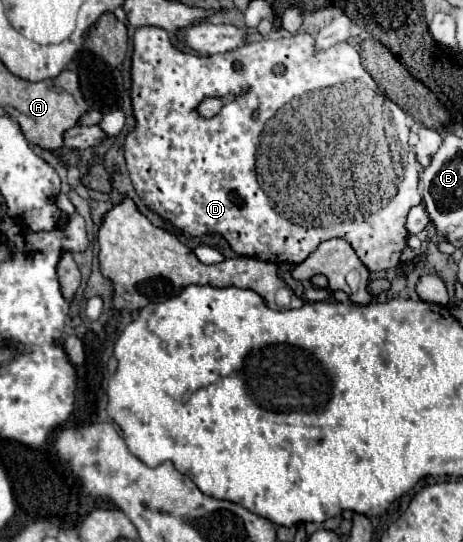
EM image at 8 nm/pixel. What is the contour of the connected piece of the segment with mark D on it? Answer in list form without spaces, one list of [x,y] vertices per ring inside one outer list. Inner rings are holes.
[[[139,27],[133,35],[133,57],[131,57],[131,101],[133,101],[133,117],[135,129],[125,139],[125,161],[127,171],[131,175],[133,187],[139,199],[161,217],[161,221],[171,223],[173,227],[181,229],[187,235],[203,237],[207,233],[219,233],[227,239],[231,249],[237,255],[255,257],[269,263],[301,263],[307,259],[321,241],[339,237],[347,241],[355,253],[365,253],[365,249],[377,249],[381,253],[405,249],[409,231],[405,229],[405,217],[409,209],[421,203],[419,193],[419,171],[417,161],[409,145],[409,121],[405,111],[395,105],[387,95],[377,87],[373,77],[365,71],[359,61],[359,53],[347,45],[339,43],[325,51],[315,47],[315,41],[307,33],[295,33],[291,37],[279,39],[263,39],[257,43],[247,43],[235,51],[223,55],[207,55],[197,57],[191,53],[183,53],[175,45],[171,45],[169,35],[165,29],[159,27]],[[233,95],[235,99],[221,107],[221,111],[211,117],[203,119],[197,113],[197,105],[209,97],[227,97]]]

